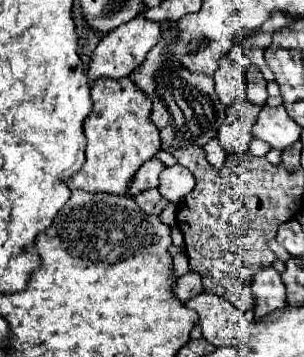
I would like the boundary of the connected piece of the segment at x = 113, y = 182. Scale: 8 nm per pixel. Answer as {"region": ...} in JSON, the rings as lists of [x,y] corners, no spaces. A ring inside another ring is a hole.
{"region":[[[129,77],[93,81],[91,99],[93,109],[83,123],[87,137],[87,159],[81,171],[67,179],[69,189],[127,195],[127,185],[137,169],[161,149],[159,129],[151,123],[151,101],[141,89],[137,89],[137,85],[133,85]]]}

